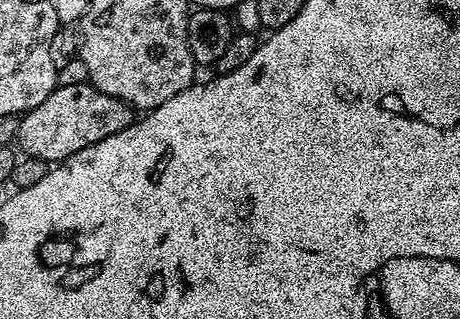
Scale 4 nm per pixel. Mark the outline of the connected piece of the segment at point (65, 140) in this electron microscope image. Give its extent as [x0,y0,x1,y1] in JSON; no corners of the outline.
[17,81,136,164]

